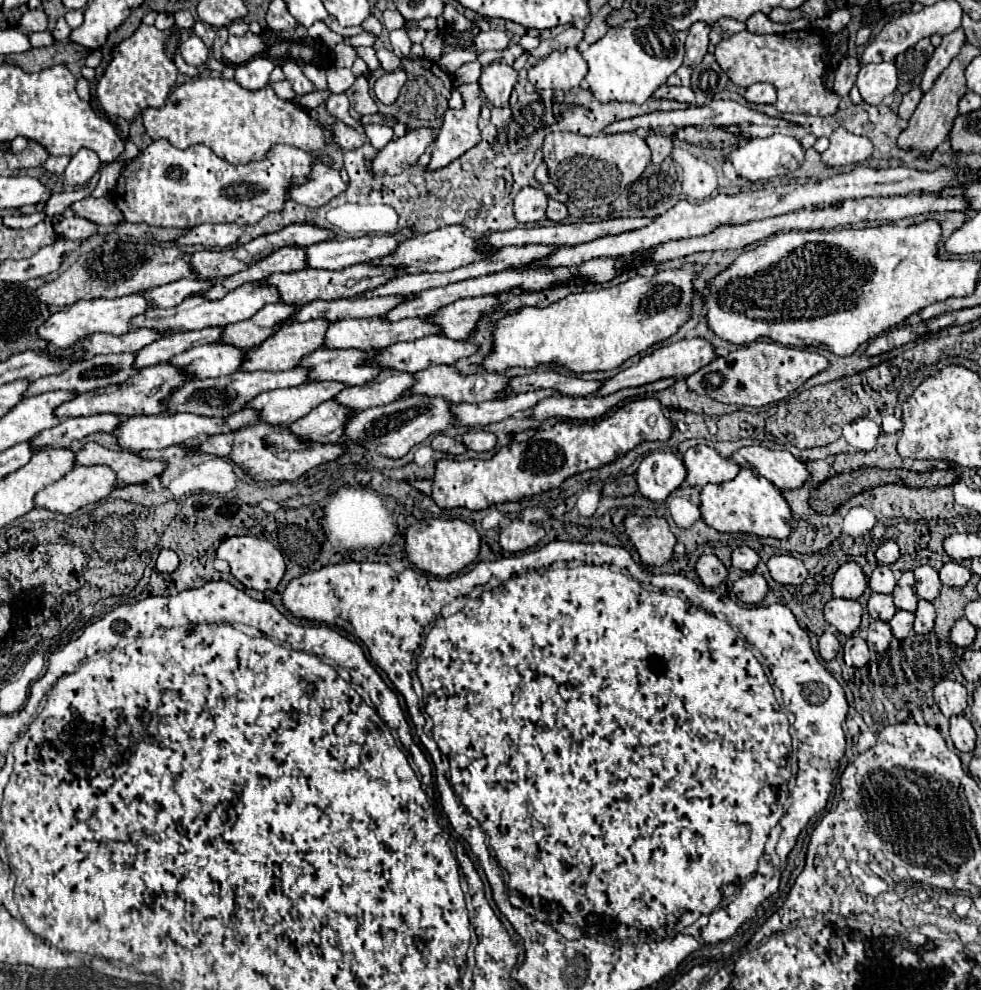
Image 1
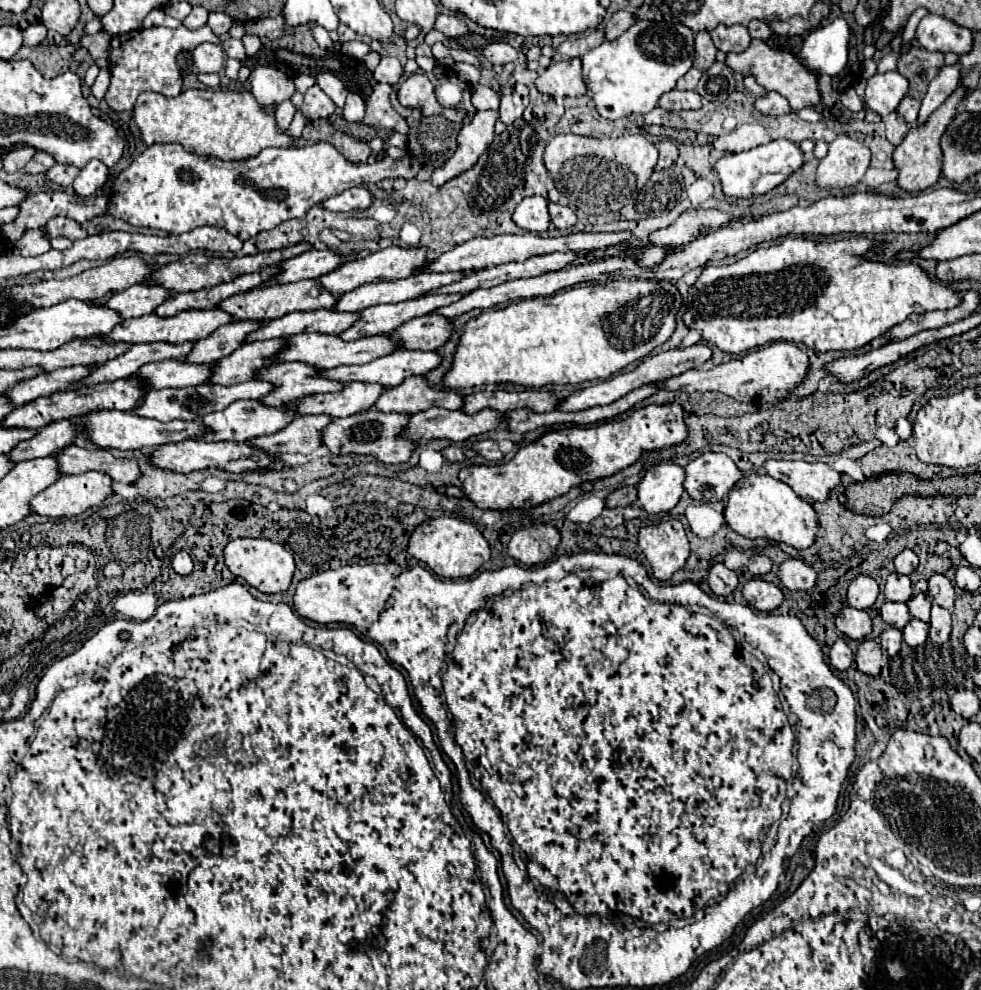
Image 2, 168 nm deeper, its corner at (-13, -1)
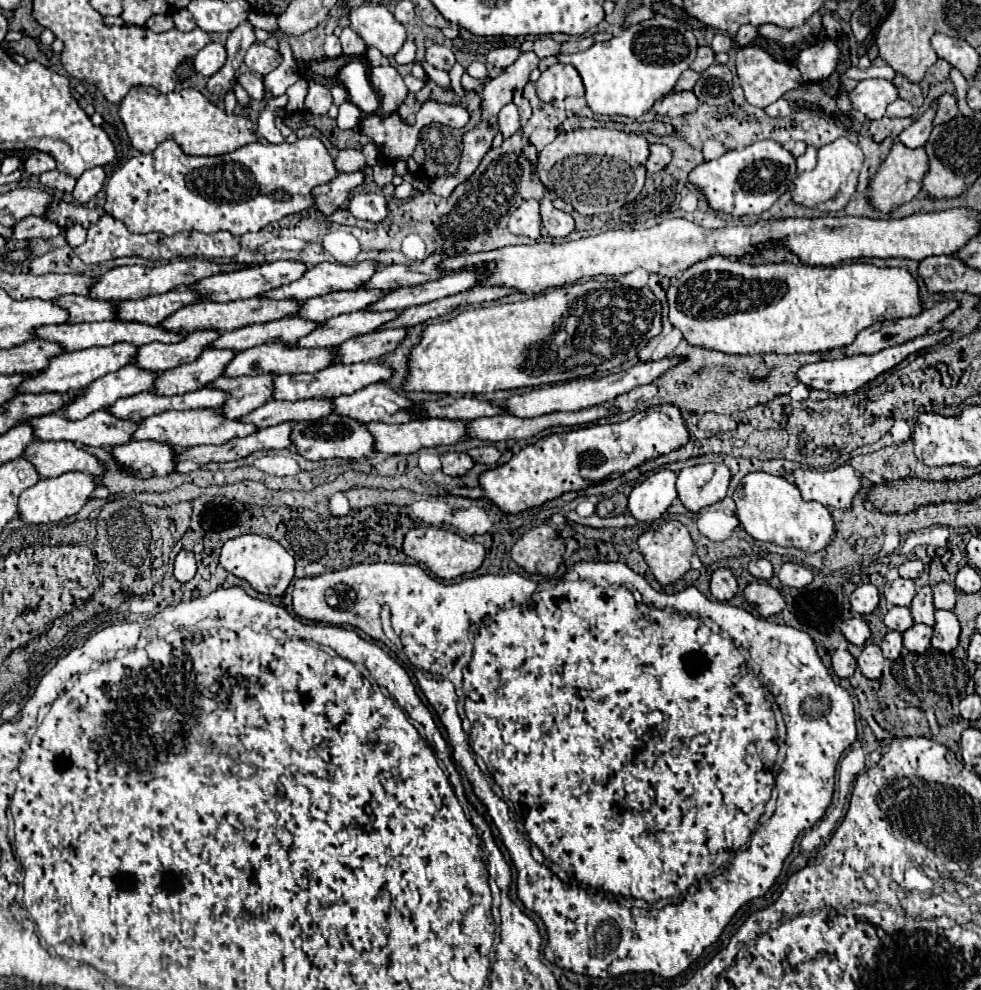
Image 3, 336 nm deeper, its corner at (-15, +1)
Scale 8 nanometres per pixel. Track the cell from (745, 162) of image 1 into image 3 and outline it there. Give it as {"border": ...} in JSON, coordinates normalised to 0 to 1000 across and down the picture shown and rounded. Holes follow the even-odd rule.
{"border":[[[771,142],[758,151],[740,153],[736,159],[718,163],[701,175],[703,187],[718,197],[722,207],[746,219],[775,217],[807,187],[811,179],[811,161],[791,142]]]}

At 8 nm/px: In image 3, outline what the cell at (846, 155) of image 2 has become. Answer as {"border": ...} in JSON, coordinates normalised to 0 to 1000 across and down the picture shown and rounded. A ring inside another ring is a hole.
{"border":[[[856,138],[856,140],[836,148],[834,151],[834,167],[828,173],[820,173],[809,181],[807,203],[813,207],[820,207],[820,209],[826,209],[826,211],[842,213],[842,215],[860,211],[873,193],[879,163],[881,163],[879,151],[873,144],[864,142],[862,138]]]}

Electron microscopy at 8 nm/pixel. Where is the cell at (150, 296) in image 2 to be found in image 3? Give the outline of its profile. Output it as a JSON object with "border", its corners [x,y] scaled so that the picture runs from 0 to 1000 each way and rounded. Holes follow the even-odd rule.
{"border":[[[63,298],[55,302],[69,314],[69,326],[92,326],[92,324],[114,324],[118,322],[118,308],[114,304],[92,302],[88,298]]]}

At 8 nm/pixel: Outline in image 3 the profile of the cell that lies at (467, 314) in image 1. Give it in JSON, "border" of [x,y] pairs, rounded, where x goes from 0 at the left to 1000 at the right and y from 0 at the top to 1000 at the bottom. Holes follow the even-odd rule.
{"border":[[[389,332],[363,342],[355,342],[343,351],[340,367],[367,367],[385,365],[389,359],[398,357],[414,338],[414,332]]]}

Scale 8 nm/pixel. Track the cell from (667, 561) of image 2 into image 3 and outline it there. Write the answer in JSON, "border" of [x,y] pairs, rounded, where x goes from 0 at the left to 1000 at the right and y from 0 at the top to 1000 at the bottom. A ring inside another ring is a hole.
{"border":[[[681,526],[650,544],[652,559],[673,591],[691,587],[701,575],[707,561],[707,548],[693,526]]]}

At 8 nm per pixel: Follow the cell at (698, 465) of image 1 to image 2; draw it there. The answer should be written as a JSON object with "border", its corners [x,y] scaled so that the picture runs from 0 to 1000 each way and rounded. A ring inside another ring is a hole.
{"border":[[[720,456],[699,470],[697,494],[707,506],[728,508],[742,500],[756,482],[758,478],[740,458]]]}

